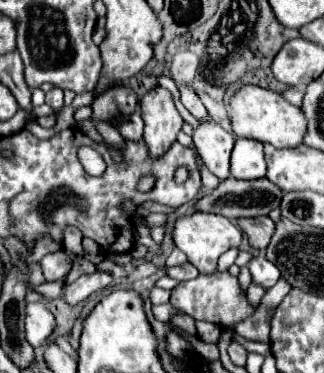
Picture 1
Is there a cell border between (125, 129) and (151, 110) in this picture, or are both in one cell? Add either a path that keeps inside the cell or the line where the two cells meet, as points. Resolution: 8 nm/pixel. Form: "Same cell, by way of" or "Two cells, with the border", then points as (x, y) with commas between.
Two cells, with the border (138, 110), (141, 111), (141, 115), (144, 119), (145, 124), (143, 141)

